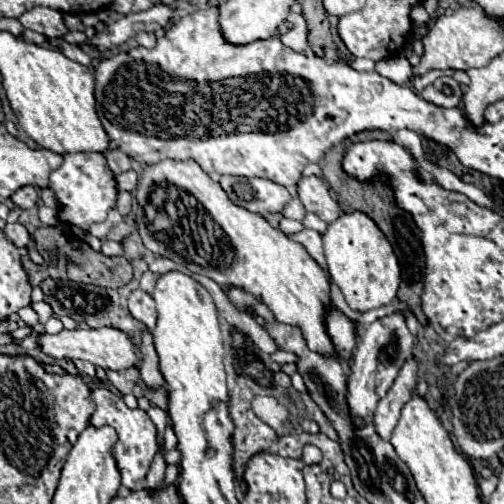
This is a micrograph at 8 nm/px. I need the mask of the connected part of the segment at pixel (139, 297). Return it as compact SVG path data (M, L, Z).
M134 290L132 294L130 294L130 298L128 298L128 310L130 310L130 314L138 320L138 322L142 322L150 332L154 330L154 326L156 326L156 306L154 306L154 298L148 294L148 292L144 292L144 290Z

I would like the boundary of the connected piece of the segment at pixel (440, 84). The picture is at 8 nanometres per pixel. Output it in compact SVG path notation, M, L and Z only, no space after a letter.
M442 76L438 78L434 84L426 86L420 96L426 100L426 102L432 102L436 106L442 106L442 108L456 108L460 106L462 102L462 90L460 90L460 84L454 80L454 78L448 78L448 76Z

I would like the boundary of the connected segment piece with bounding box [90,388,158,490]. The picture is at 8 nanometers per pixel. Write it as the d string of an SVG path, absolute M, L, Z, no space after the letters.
M98 388L92 390L92 400L96 402L96 412L90 418L90 424L94 426L102 426L108 424L118 432L118 442L114 446L114 456L118 462L118 470L122 476L122 486L130 488L130 490L138 490L144 484L144 478L148 474L148 468L158 452L158 432L154 422L150 420L150 416L144 410L130 410L120 394L114 394L110 390Z

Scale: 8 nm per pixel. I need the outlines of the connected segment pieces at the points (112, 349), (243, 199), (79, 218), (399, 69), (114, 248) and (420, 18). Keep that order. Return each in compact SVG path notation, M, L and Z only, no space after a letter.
M100 328L100 330L62 330L58 334L36 334L36 344L42 348L44 354L52 356L54 360L88 360L104 370L122 370L122 368L130 368L136 366L140 360L140 352L138 348L130 342L130 338L126 334L122 334L120 330L114 328Z
M220 176L218 184L228 198L250 212L282 212L290 194L284 186L266 178L244 178L244 176Z
M74 152L64 156L64 164L50 174L48 188L54 190L60 210L58 222L64 226L74 226L80 232L88 232L92 224L102 222L112 208L116 208L118 186L112 170L108 168L106 156L98 152Z
M394 56L394 58L386 58L386 60L380 60L376 64L376 72L392 82L398 82L398 84L408 84L410 76L412 76L412 66L408 62L406 56Z
M104 240L104 242L102 242L102 254L104 254L104 256L122 256L122 254L124 254L124 246L122 246L120 242Z
M414 6L414 10L410 12L410 18L412 18L414 26L428 26L428 22L430 22L430 16L424 10L424 6Z

